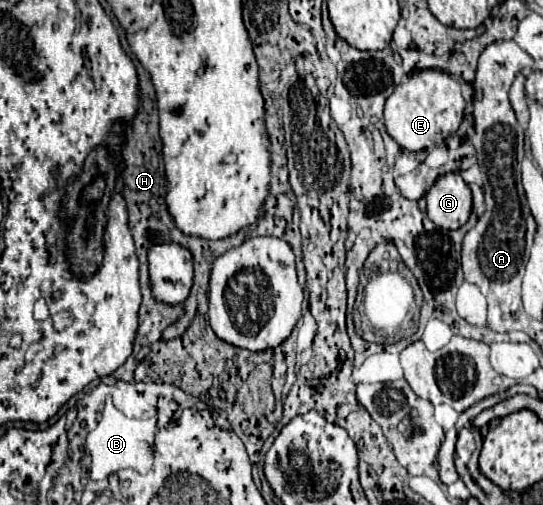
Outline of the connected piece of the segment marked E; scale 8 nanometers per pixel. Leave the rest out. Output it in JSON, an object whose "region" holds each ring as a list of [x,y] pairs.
{"region":[[[423,69],[409,75],[385,103],[385,127],[389,135],[407,151],[421,151],[443,143],[459,129],[465,111],[461,85],[441,69]]]}

